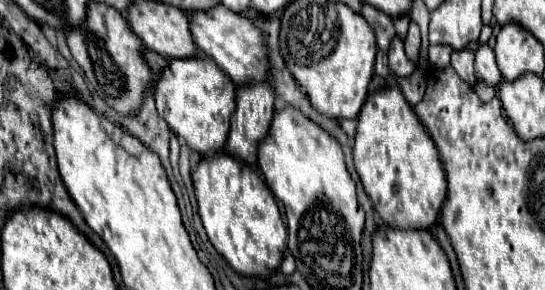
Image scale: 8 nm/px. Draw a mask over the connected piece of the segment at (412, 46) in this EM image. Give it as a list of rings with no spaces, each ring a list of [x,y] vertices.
[[[414,21],[410,23],[408,35],[404,39],[404,51],[406,51],[410,61],[418,63],[418,59],[420,59],[420,29],[418,29],[418,25]]]

